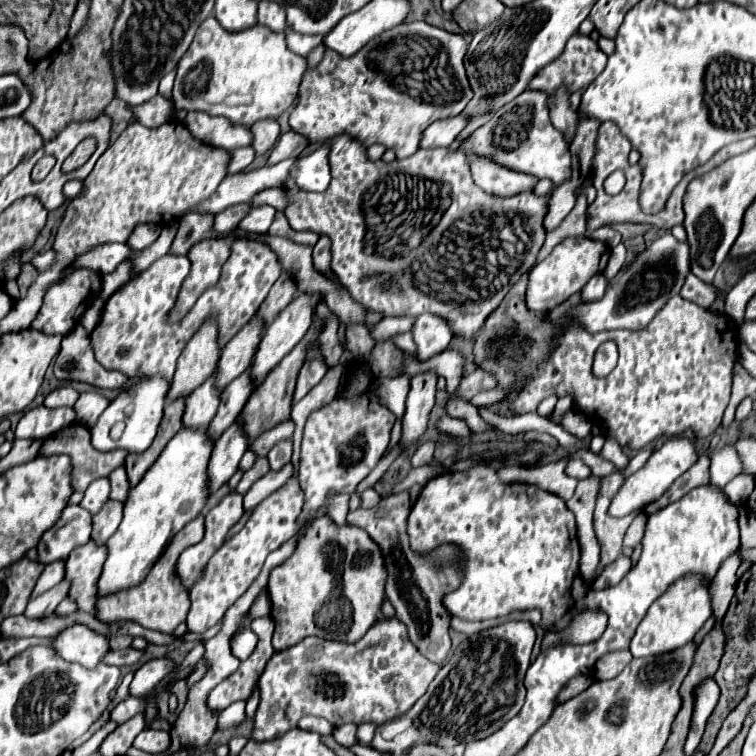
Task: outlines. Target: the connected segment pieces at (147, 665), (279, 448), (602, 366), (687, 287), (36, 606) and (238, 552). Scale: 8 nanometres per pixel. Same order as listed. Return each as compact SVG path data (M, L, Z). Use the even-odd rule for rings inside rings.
M152 658L148 662L144 662L136 674L134 680L130 684L130 696L144 696L146 692L150 692L170 670L174 668L174 662L168 658Z
M282 440L278 442L270 452L268 452L268 460L270 460L270 468L278 470L284 464L288 464L292 458L292 440Z
M613 341L603 343L595 353L592 371L596 376L606 376L617 365L619 352Z
M692 272L686 274L686 282L684 282L680 294L686 300L692 300L692 302L696 302L696 304L706 309L716 300L716 288L698 280L698 276L694 276Z
M62 580L60 584L56 584L48 592L30 600L30 604L26 606L24 616L30 618L30 620L40 620L40 616L50 616L54 612L54 608L66 598L66 592L68 592L68 582Z
M288 480L282 488L272 492L266 500L262 500L254 508L252 516L244 524L244 532L234 534L232 538L228 538L222 544L222 548L210 558L204 576L190 590L192 608L190 608L190 614L186 620L188 632L204 634L248 590L248 586L258 578L266 556L298 530L296 518L302 510L302 504L304 504L302 488L298 486L296 480Z

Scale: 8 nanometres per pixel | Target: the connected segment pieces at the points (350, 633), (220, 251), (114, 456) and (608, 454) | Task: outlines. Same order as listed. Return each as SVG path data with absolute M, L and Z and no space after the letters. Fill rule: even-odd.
M320 516L300 536L294 554L270 572L268 596L276 632L272 646L286 650L306 636L320 636L338 642L358 642L380 618L386 586L386 562L382 550L356 526L330 524ZM334 552L338 556L334 556ZM342 564L342 570L340 570Z
M228 236L228 238L216 238L216 240L200 240L198 244L194 244L194 248L190 248L186 256L192 262L192 268L180 288L174 308L170 310L170 316L168 316L170 322L178 322L180 318L184 318L190 312L192 304L198 300L198 296L206 288L218 284L222 266L228 260L230 248L236 239L238 237Z
M74 422L50 436L46 436L42 440L42 446L40 446L40 454L42 456L48 456L48 454L66 454L70 456L70 464L72 464L72 484L74 484L74 490L80 490L84 492L88 488L88 484L96 478L102 478L102 476L108 476L116 466L120 466L124 462L124 458L128 456L126 450L110 450L110 452L100 452L96 450L92 444L90 444L90 430L88 426L80 424L80 422Z
M606 440L606 444L604 444L604 448L600 450L600 456L602 458L606 458L606 460L610 460L610 462L614 462L618 468L624 468L626 464L628 464L628 458L622 454L622 448L620 448L620 444L618 442L614 442L614 440Z

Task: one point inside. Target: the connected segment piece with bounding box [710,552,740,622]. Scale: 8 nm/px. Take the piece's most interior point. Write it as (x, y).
(722, 588)

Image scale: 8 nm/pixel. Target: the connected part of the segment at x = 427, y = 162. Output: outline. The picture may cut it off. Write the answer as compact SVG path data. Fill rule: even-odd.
M334 136L330 140L330 170L332 170L332 182L330 186L326 188L326 192L304 192L300 190L292 180L286 182L286 188L288 188L288 196L290 196L290 204L286 208L286 218L290 222L290 226L294 230L314 230L314 232L322 235L330 236L332 240L332 272L336 272L338 280L348 288L348 292L352 294L352 298L356 302L360 302L362 306L366 306L368 310L374 310L374 312L380 312L384 316L416 316L416 314L436 314L440 318L446 318L448 320L448 326L452 330L454 336L460 336L464 340L472 340L476 336L476 332L482 328L486 316L492 312L492 308L496 308L504 296L510 292L510 288L516 284L516 280L528 270L534 266L534 260L536 260L536 254L544 242L544 236L546 236L546 230L542 226L542 220L544 220L544 214L546 214L546 200L548 198L538 198L534 196L534 192L522 192L514 198L506 198L504 200L504 208L502 212L492 212L494 216L500 216L500 214L506 214L512 222L512 228L514 228L514 234L518 236L518 240L526 246L530 242L530 248L526 248L526 260L522 262L512 262L512 266L504 266L504 262L496 262L494 260L488 260L488 254L486 252L450 252L448 250L448 230L450 230L450 224L454 224L454 220L460 220L462 216L470 216L470 212L484 212L484 210L490 210L492 208L492 200L488 198L488 194L478 188L470 176L470 166L468 166L468 160L462 152L458 150L446 150L446 148L438 148L438 150L418 150L416 154L412 154L410 158L404 158L404 160L394 160L392 164L384 164L384 162L370 162L366 160L366 150L362 148L362 144L354 138L348 138L348 136Z

